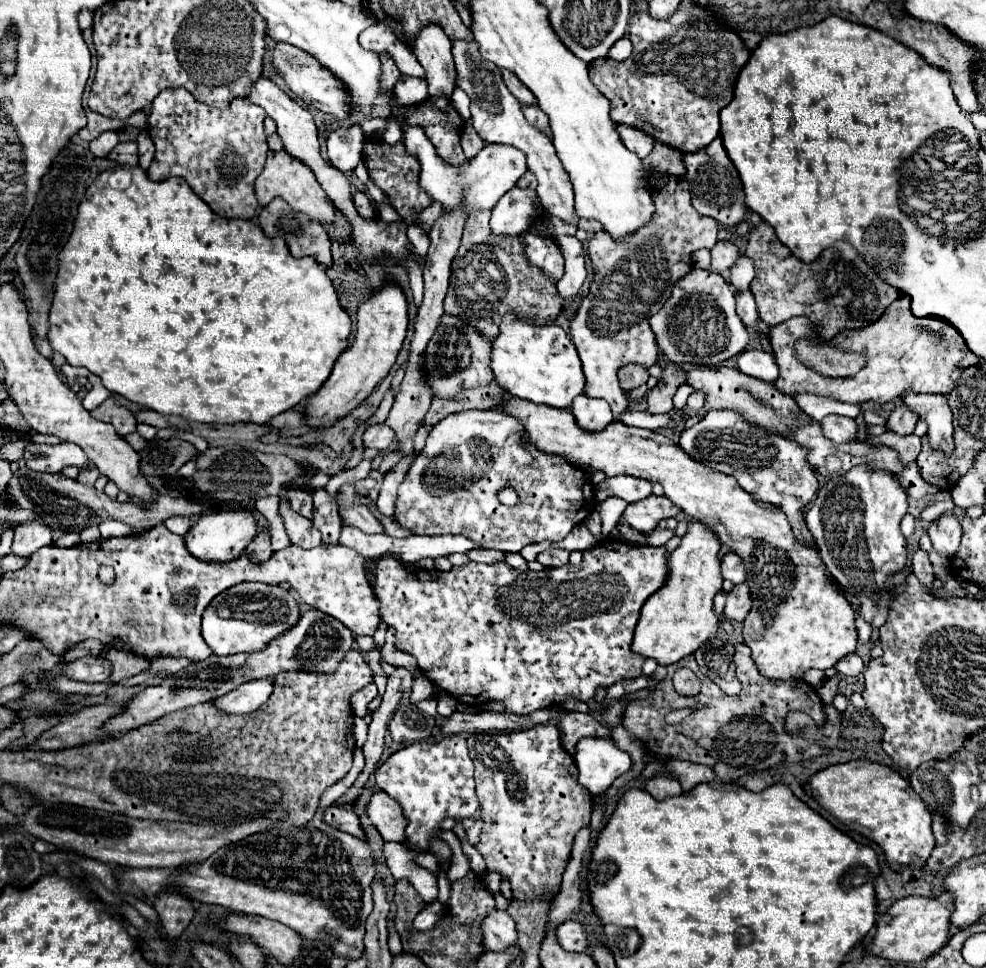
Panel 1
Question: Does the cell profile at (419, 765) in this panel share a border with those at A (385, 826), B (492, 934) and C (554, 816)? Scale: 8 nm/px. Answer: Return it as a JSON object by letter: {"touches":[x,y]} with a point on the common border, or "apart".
{"A":{"touches":[402,811]},"B":"apart","C":{"touches":[473,773]}}

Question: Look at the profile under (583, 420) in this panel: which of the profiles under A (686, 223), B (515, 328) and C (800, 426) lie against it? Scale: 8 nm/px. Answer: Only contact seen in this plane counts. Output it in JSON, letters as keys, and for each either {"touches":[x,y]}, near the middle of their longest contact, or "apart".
{"A":{"touches":[603,400]},"B":{"touches":[574,398]},"C":"apart"}

